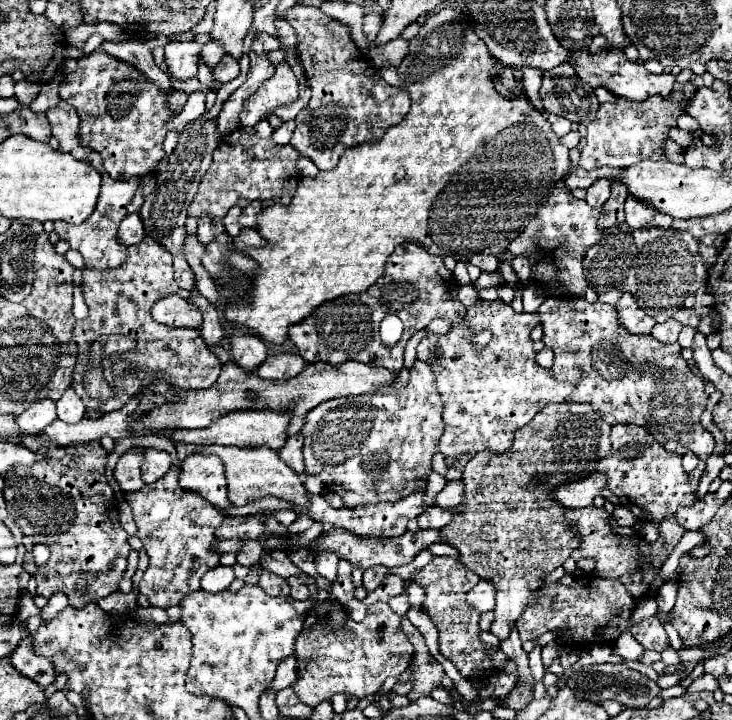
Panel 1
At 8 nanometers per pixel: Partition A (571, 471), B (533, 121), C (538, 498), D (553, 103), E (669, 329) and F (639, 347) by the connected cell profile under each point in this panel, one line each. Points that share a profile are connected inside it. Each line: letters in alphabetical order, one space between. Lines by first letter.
A C
B
D
E
F

